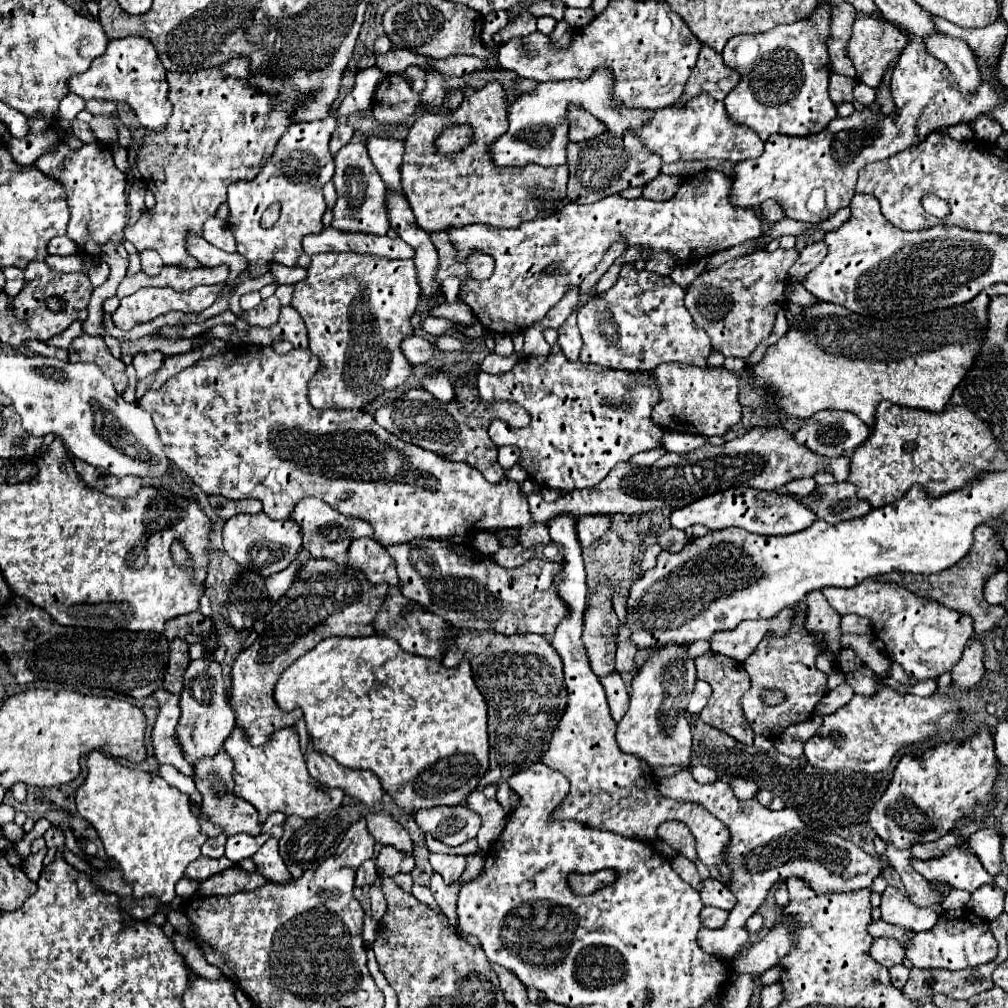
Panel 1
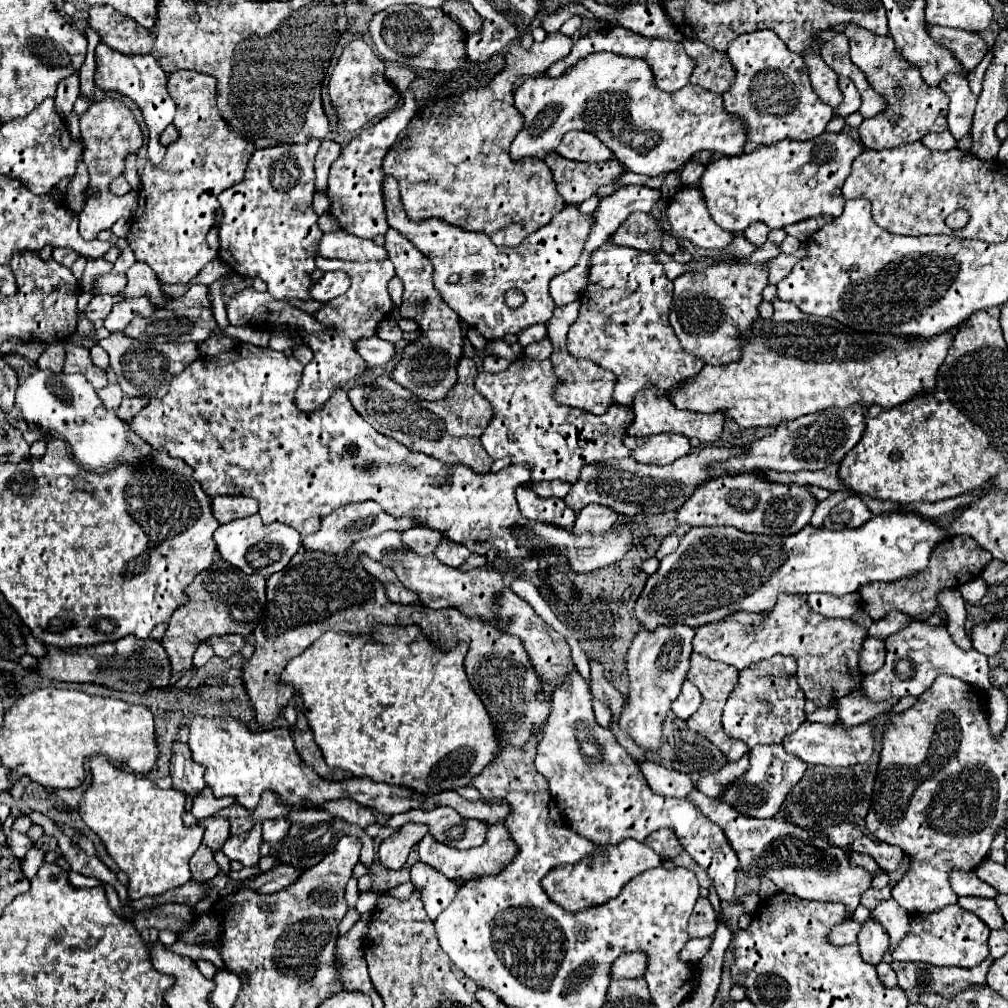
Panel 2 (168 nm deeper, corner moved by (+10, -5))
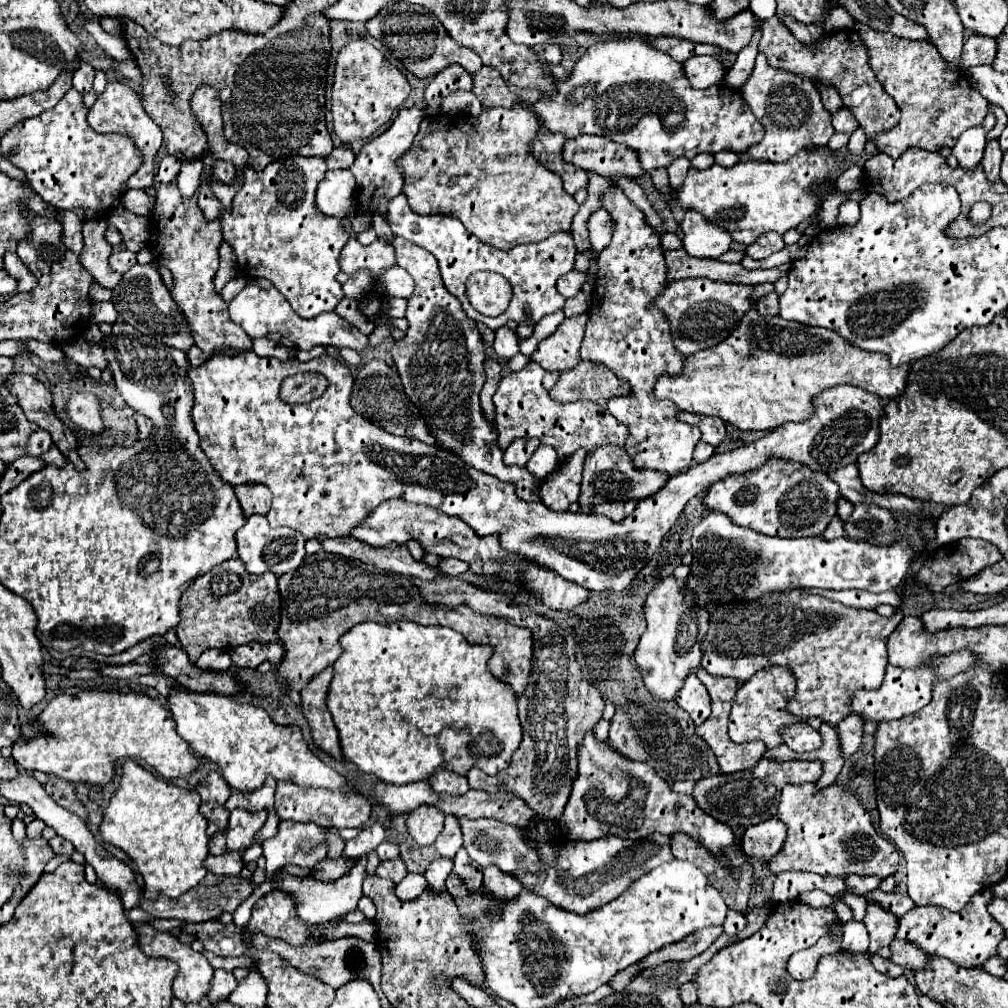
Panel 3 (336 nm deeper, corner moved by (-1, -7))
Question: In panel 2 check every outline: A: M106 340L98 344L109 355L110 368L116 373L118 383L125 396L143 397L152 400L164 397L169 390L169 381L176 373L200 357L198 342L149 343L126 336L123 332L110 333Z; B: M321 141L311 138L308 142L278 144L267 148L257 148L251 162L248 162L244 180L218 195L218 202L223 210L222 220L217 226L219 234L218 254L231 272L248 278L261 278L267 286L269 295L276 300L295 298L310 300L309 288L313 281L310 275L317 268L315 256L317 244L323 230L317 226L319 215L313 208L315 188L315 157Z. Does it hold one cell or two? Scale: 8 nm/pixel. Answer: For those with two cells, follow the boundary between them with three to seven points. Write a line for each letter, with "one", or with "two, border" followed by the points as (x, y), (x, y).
A: one
B: one

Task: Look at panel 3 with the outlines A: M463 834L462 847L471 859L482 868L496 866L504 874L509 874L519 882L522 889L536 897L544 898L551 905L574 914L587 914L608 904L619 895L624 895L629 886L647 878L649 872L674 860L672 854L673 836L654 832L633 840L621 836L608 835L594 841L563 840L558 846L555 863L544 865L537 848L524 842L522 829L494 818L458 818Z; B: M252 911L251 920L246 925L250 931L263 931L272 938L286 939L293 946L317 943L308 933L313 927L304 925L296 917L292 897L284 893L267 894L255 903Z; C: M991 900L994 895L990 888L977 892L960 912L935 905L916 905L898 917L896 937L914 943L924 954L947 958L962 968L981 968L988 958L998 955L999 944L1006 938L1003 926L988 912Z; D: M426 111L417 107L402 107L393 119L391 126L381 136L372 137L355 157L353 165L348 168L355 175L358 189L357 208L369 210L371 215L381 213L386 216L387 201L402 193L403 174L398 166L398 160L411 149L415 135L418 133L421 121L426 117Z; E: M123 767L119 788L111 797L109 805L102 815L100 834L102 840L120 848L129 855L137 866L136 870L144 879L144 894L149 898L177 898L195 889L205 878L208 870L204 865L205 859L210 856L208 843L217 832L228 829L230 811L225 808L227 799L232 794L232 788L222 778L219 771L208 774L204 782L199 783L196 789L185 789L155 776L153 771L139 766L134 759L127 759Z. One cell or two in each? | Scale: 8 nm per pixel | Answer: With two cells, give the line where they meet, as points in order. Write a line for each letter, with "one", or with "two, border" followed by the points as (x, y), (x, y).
A: one
B: one
C: one
D: one
E: two, border (196, 789), (201, 801), (199, 810), (207, 822), (205, 832), (209, 841)

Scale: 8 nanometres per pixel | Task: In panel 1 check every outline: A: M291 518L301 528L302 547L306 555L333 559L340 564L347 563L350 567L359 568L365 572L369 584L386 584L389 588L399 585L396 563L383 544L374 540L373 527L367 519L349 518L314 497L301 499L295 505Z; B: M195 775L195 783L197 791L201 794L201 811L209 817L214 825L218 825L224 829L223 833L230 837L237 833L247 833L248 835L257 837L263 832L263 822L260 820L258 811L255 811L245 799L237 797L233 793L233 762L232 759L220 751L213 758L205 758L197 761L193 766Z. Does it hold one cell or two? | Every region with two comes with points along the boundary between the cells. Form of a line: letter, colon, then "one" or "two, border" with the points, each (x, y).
A: two, border (372, 538), (370, 536), (357, 538), (347, 548), (346, 562)
B: one

